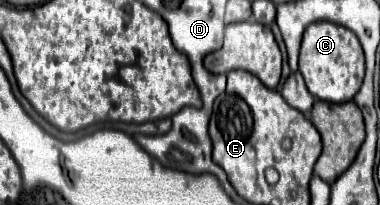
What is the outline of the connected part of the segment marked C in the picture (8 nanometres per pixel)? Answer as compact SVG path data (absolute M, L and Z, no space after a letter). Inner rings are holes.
M314 22L306 28L300 50L300 72L306 88L318 100L342 104L350 102L362 86L364 78L364 52L354 32L332 22Z

